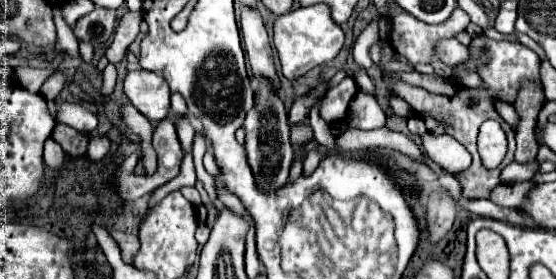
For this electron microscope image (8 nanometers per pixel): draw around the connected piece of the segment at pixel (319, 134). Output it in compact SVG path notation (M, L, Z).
M320 99L315 107L309 113L310 125L314 131L314 139L325 149L331 151L335 147L335 138L330 132L330 126L321 119L319 115L319 107L322 99Z

